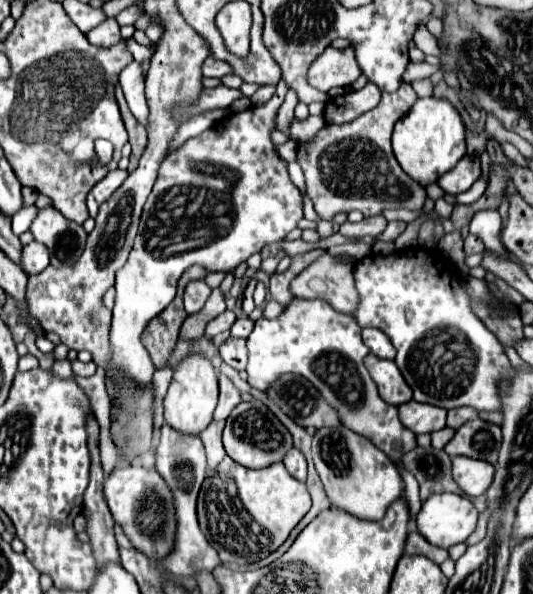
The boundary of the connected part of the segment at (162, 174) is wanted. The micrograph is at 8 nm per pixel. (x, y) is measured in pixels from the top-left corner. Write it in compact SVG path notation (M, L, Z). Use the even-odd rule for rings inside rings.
M281 78L275 95L267 103L231 113L219 121L227 125L213 125L205 133L185 141L161 163L155 189L143 207L135 245L115 279L117 297L111 323L113 361L109 373L123 371L137 383L151 383L155 367L139 337L145 325L173 301L177 281L187 267L201 265L207 271L231 271L297 227L297 221L303 217L303 199L289 179L287 161L277 155L271 141L285 93L287 87ZM185 187L197 189L193 199L179 191ZM181 221L191 223L183 241L175 237Z

